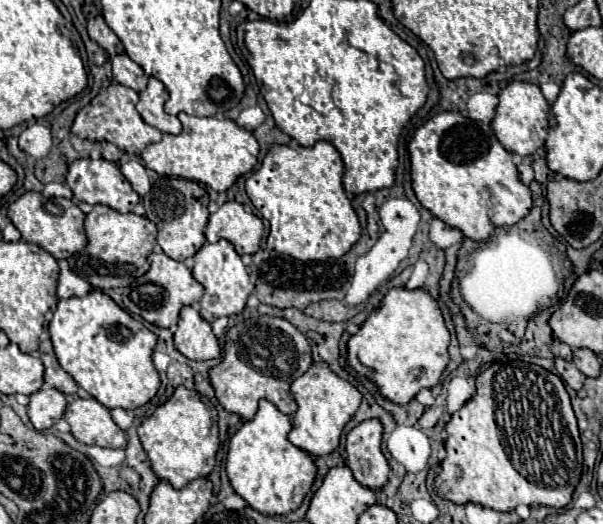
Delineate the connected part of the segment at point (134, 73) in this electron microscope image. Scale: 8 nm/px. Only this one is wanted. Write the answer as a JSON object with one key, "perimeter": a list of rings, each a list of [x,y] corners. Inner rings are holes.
{"perimeter":[[[116,55],[112,59],[112,73],[120,85],[134,91],[144,91],[148,85],[148,77],[144,75],[142,67],[136,65],[128,55]]]}

